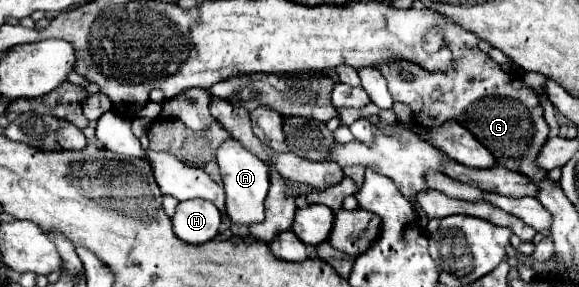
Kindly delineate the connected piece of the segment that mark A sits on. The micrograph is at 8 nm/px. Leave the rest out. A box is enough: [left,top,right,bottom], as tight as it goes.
[217,137,269,225]

